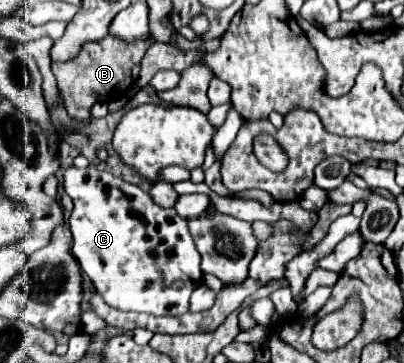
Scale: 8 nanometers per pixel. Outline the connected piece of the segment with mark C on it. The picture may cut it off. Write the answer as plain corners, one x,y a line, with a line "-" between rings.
67,167
63,169
63,189
65,193
73,199
73,213
69,217
69,229
71,229
71,235
73,235
73,253
81,265
81,269
87,273
87,277
93,281
97,293
105,299
107,305
115,307
115,309
121,309
121,311
139,311
139,313
151,313
151,315
183,315
189,311
189,299
191,299
191,293
195,291
195,287
201,283
203,279
203,271
201,271
201,255
191,239
191,233
189,233
189,227
187,227
187,221
181,219
175,209
165,209
165,207
159,207
151,197
149,193
141,191
139,185
133,185
133,183
127,183
119,177
113,177
109,171
101,171
101,169
95,169
95,167
87,167
87,169
77,169
77,167

